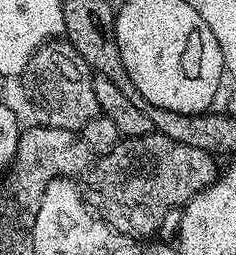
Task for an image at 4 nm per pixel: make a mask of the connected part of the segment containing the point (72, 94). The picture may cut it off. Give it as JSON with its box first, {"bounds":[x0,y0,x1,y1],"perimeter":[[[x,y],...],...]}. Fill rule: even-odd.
{"bounds":[24,39,99,132],"perimeter":[[[65,39],[49,40],[32,54],[24,73],[26,92],[34,103],[37,123],[47,128],[78,132],[88,121],[99,115],[94,89],[95,73],[80,58],[80,54]]]}

